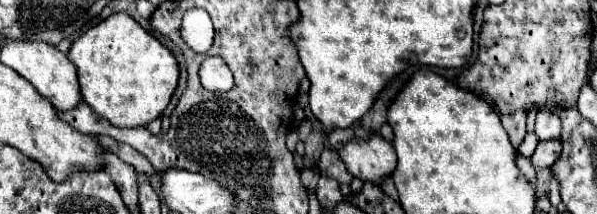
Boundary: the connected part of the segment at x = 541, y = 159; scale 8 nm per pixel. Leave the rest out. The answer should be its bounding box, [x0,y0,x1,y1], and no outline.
[532,139,562,169]

